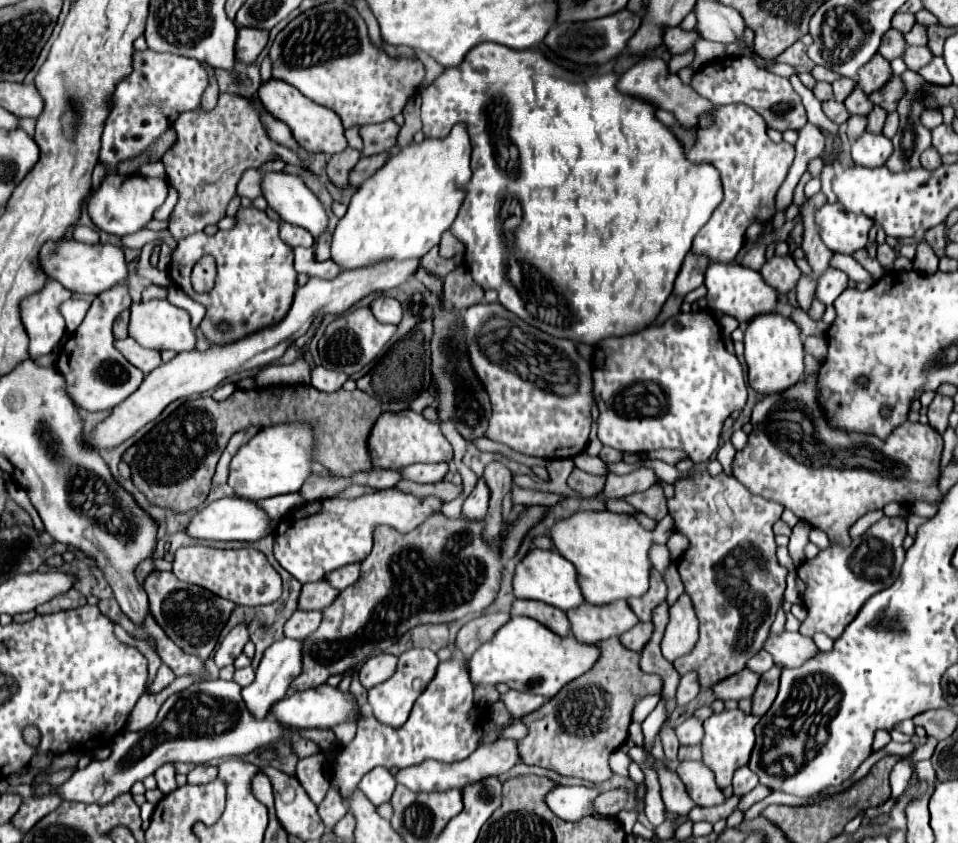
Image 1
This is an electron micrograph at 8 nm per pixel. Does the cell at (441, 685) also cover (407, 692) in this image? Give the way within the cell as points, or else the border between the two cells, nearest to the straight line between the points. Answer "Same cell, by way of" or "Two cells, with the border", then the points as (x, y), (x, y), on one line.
Two cells, with the border (369, 712), (376, 719), (390, 727), (400, 728), (402, 725), (405, 725), (408, 722), (416, 699), (428, 688), (432, 679), (436, 676), (439, 662)

